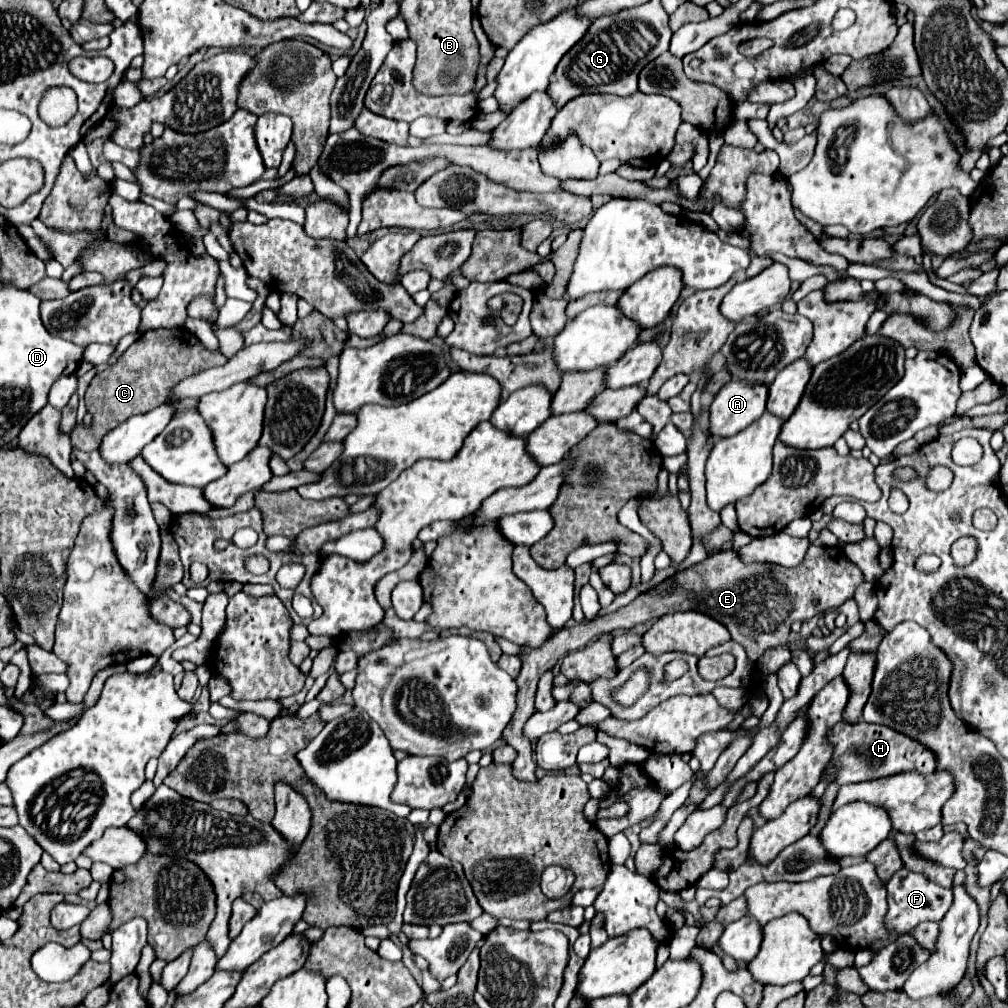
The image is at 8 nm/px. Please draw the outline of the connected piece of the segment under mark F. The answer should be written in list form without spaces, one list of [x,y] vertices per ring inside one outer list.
[[[907,868],[895,872],[885,884],[885,888],[887,888],[887,902],[889,902],[889,910],[885,914],[885,928],[889,934],[907,934],[921,922],[939,922],[949,910],[949,906],[953,904],[951,888],[943,888],[933,880],[929,880],[925,874],[911,872]]]

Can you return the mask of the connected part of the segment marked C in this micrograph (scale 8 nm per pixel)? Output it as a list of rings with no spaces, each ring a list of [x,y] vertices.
[[[159,328],[145,332],[115,366],[99,372],[89,384],[85,402],[87,412],[93,414],[93,428],[77,424],[71,432],[71,444],[83,452],[99,450],[101,440],[109,430],[133,414],[143,414],[145,410],[149,412],[157,404],[163,404],[169,398],[173,386],[177,386],[181,380],[201,370],[223,366],[225,362],[227,358],[219,350],[207,350],[199,338],[183,328]]]

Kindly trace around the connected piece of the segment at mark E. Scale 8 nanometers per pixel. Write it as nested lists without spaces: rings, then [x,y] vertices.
[[[809,546],[803,562],[795,568],[777,568],[775,564],[741,564],[737,552],[717,552],[709,556],[705,562],[677,572],[673,578],[665,580],[657,588],[653,588],[647,594],[641,594],[635,602],[629,606],[607,614],[593,618],[589,622],[581,622],[573,628],[561,628],[553,634],[553,638],[543,644],[537,650],[525,648],[525,654],[521,654],[523,668],[517,676],[517,710],[507,724],[507,730],[503,732],[505,742],[517,750],[517,760],[513,762],[513,774],[521,780],[537,780],[535,778],[535,762],[533,762],[533,750],[529,738],[523,736],[525,722],[535,712],[535,690],[539,676],[553,668],[557,660],[565,652],[573,652],[579,648],[585,648],[587,642],[597,634],[609,634],[617,628],[631,630],[635,624],[647,622],[651,618],[661,618],[665,614],[673,612],[685,612],[685,610],[697,610],[707,616],[713,616],[721,624],[725,624],[731,630],[731,636],[735,642],[743,644],[747,650],[749,664],[755,664],[759,656],[777,644],[785,644],[789,636],[789,628],[795,620],[807,622],[817,614],[823,614],[831,608],[841,606],[845,600],[849,600],[855,594],[855,588],[863,582],[861,570],[847,560],[841,548],[821,548],[821,546]]]

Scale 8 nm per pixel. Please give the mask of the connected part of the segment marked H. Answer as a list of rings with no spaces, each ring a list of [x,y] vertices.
[[[837,724],[829,732],[829,740],[835,746],[833,762],[837,762],[839,772],[835,782],[851,784],[863,780],[875,780],[881,776],[893,776],[901,770],[933,772],[937,768],[935,754],[921,742],[881,724]]]

